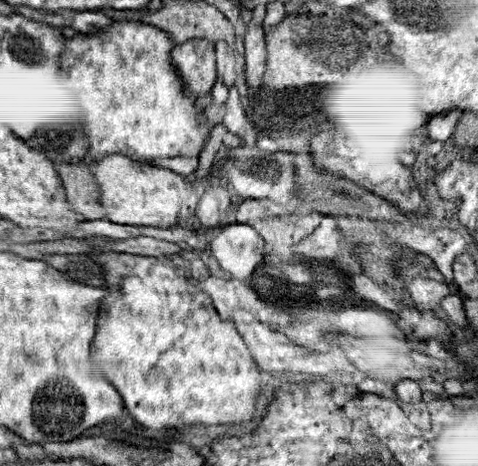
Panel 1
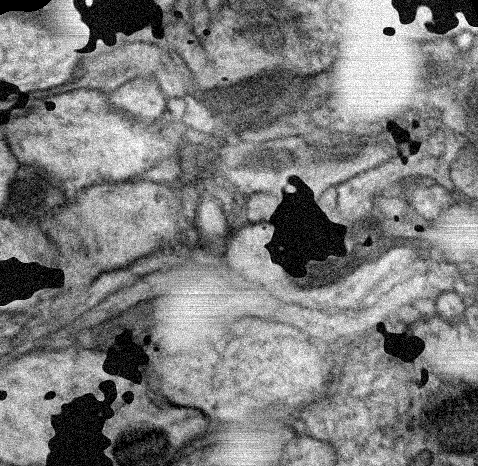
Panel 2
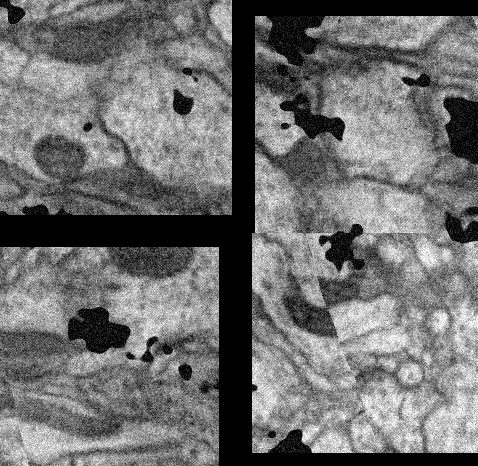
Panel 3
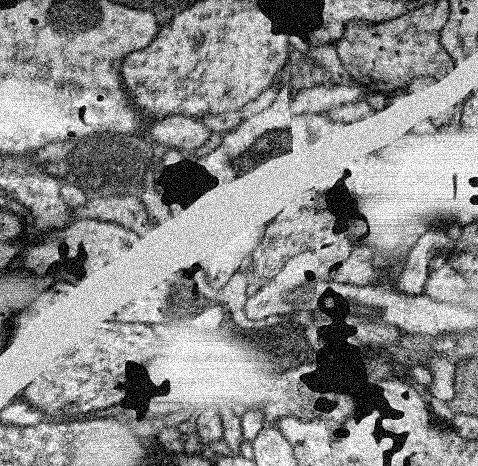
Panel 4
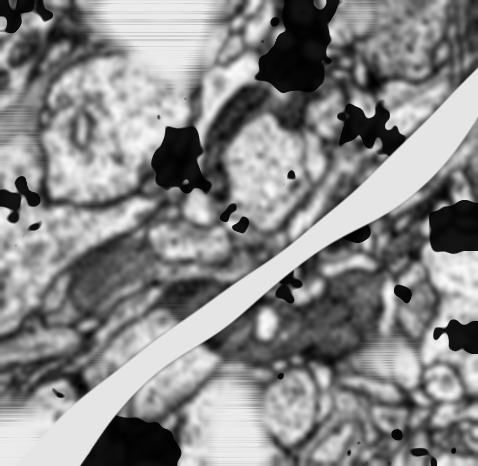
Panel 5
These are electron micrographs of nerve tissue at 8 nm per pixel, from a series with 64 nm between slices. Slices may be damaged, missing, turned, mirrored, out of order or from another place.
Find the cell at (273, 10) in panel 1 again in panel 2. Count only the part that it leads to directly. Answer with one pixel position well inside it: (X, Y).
(202, 17)

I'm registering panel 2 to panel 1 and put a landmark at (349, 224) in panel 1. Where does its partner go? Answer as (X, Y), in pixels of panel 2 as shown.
(361, 181)

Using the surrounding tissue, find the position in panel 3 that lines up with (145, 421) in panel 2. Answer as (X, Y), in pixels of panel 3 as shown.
(74, 132)

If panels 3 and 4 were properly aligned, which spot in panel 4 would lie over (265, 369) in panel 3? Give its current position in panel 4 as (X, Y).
(245, 74)

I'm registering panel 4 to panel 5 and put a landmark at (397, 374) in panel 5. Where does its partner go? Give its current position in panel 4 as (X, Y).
(244, 411)

